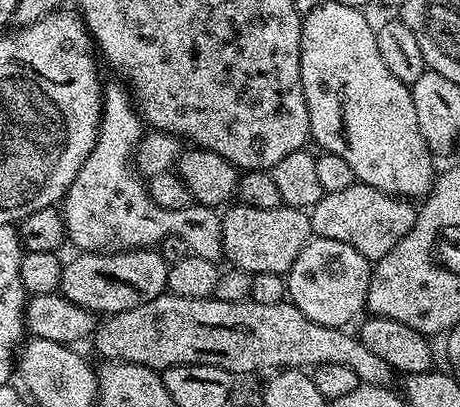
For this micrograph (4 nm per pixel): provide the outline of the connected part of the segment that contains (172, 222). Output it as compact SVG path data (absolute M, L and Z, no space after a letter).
M107 85L102 91L102 119L96 144L60 203L69 245L78 246L74 248L82 252L144 250L157 247L164 236L175 234L188 244L190 253L221 263L222 214L197 204L182 210L160 208L147 192L146 182L132 168L132 155L144 135L144 123L131 91L125 85L117 85Z

